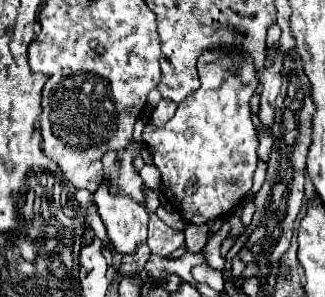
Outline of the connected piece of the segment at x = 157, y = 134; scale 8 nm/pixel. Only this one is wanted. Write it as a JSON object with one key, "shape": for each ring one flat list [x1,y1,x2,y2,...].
{"shape":[[236,44,208,48,198,56,198,74,200,88,178,104,176,114,158,128,148,122,142,132,142,140,160,170,166,200,192,224,228,216,252,188,258,160,250,98,260,82,252,58,242,54]]}

